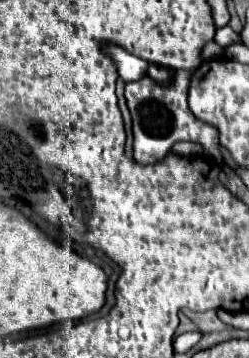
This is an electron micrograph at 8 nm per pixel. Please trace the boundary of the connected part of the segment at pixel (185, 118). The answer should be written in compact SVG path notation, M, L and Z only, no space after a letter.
M175 71L173 83L169 87L155 85L151 79L139 79L125 85L125 99L127 107L133 117L133 159L143 165L159 163L165 159L173 145L179 141L197 141L201 143L211 155L219 155L221 147L217 143L215 127L195 119L195 115L187 107L187 85L189 85L189 71Z

